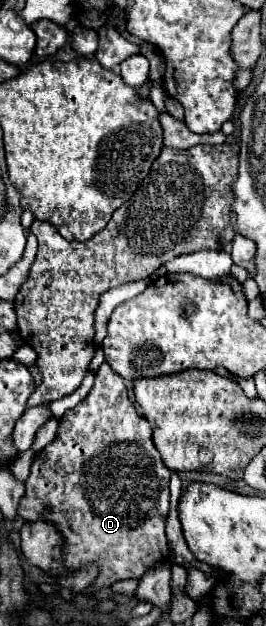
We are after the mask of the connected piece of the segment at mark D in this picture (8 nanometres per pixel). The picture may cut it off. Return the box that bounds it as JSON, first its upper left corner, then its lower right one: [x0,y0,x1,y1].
[18,363,170,589]

